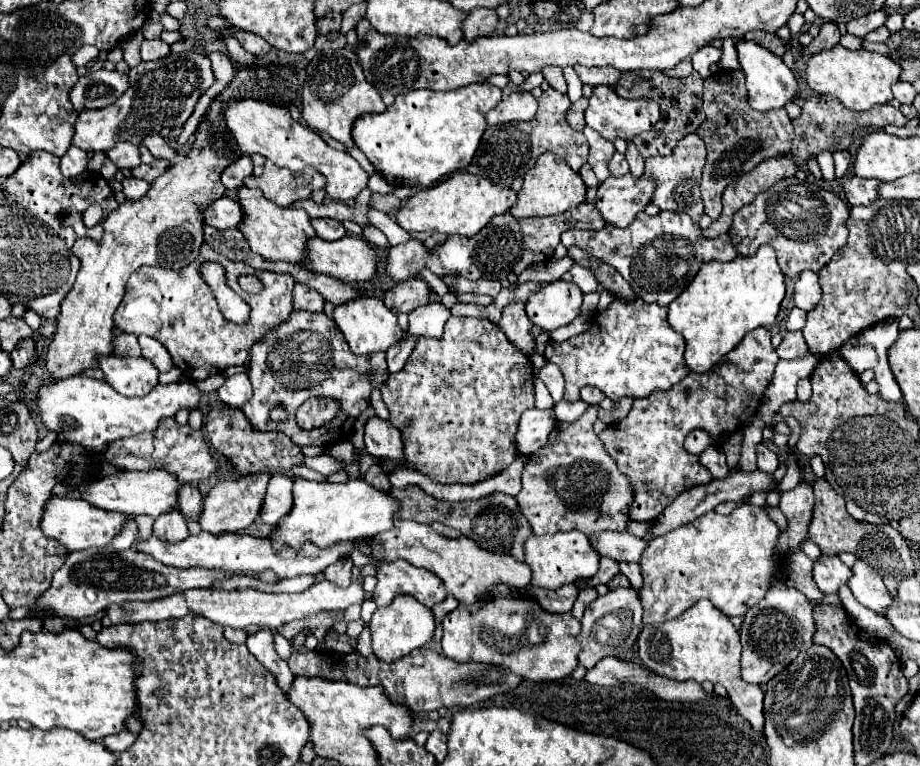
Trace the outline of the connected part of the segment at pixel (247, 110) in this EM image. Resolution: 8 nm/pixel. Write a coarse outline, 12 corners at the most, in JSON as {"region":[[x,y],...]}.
{"region":[[263,99],[223,101],[239,149],[277,167],[315,167],[351,201],[369,175],[345,151]]}

